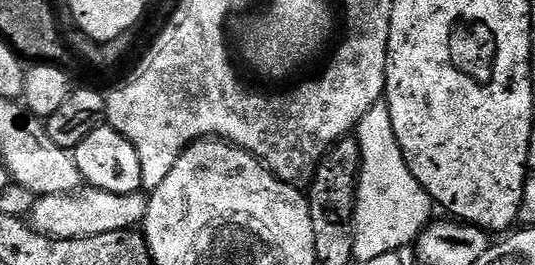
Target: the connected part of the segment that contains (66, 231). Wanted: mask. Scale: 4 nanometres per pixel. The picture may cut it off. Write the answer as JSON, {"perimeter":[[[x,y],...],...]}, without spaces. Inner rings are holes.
{"perimeter":[[[87,186],[78,192],[40,197],[31,210],[29,223],[35,231],[43,236],[52,236],[55,240],[93,238],[97,234],[134,229],[148,212],[148,202],[148,195],[142,191],[117,195]]]}

